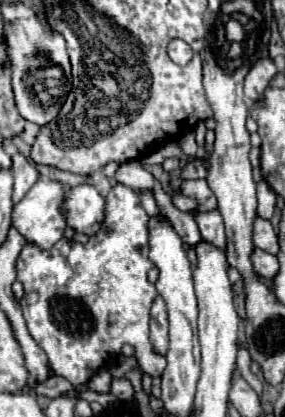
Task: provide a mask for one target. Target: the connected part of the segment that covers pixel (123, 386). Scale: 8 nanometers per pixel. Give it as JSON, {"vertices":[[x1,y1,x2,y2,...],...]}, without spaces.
{"vertices":[[112,380,112,394,120,400,134,398,134,390,132,390,132,384,128,380]]}

